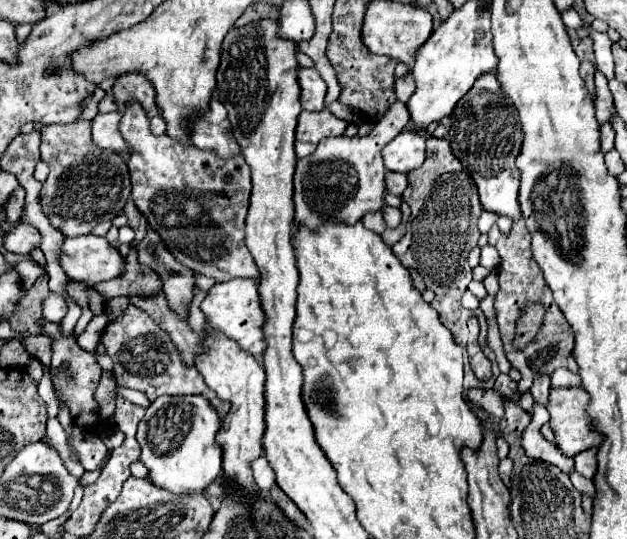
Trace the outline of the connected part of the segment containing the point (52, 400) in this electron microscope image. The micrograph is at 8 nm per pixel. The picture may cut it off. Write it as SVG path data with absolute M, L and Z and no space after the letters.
M42 366L42 369L43 377L38 385L38 393L47 405L48 417L54 418L59 413L59 403L53 391L51 377L47 368Z

